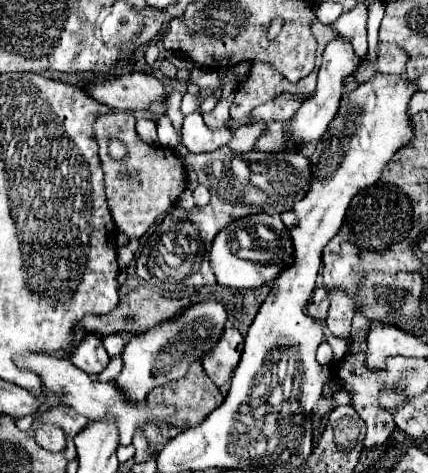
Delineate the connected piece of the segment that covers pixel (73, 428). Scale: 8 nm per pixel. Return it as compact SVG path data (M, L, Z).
M64 405L48 409L44 413L44 417L40 417L40 419L54 421L58 427L62 427L66 431L66 439L74 439L74 435L78 435L88 425L86 417L80 417L76 411L64 407Z

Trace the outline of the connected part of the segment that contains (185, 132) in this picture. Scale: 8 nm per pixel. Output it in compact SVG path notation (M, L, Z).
M190 113L184 117L182 127L182 143L192 153L208 153L226 145L232 137L230 129L208 129L202 121L200 113Z

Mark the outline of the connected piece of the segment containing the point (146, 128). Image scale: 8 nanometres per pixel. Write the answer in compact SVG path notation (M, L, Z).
M140 117L136 121L136 133L140 135L142 141L154 145L156 143L156 123L152 119L146 119L146 117Z

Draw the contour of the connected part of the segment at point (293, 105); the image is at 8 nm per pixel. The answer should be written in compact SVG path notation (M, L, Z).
M276 97L276 99L260 105L252 115L256 117L254 121L288 121L302 103L304 103L302 99Z

